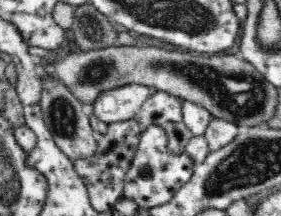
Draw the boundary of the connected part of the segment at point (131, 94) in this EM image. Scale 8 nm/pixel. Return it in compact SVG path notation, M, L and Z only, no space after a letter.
M126 84L102 92L94 100L94 114L106 124L118 124L132 120L140 108L150 100L152 90L144 84Z

